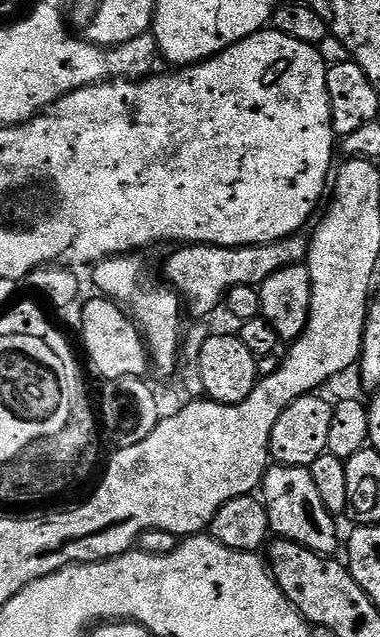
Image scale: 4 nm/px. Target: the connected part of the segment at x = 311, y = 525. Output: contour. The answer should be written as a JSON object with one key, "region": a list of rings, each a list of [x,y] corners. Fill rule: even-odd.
{"region":[[[276,465],[268,468],[263,476],[261,486],[261,500],[267,508],[271,533],[276,538],[292,541],[315,553],[324,555],[334,554],[334,549],[341,545],[339,529],[335,526],[336,518],[327,510],[325,503],[321,503],[321,495],[313,484],[310,468],[302,465]]]}

